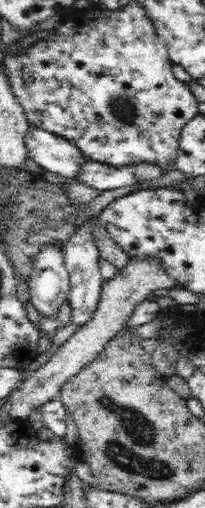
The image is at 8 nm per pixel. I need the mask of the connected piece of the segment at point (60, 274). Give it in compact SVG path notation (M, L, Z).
M49 244L40 249L28 278L29 301L42 316L52 316L67 300L70 290L68 269L64 266L63 245Z

